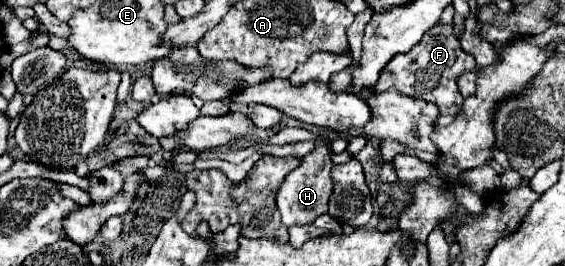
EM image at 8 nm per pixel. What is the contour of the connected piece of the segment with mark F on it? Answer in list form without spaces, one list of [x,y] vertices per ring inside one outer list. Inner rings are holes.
[[[437,23],[427,31],[425,39],[421,39],[409,53],[395,55],[387,63],[387,67],[383,67],[375,91],[387,91],[389,87],[395,87],[403,95],[435,103],[441,115],[457,115],[465,101],[459,93],[457,77],[473,71],[475,67],[475,57],[461,49],[461,39],[457,37],[453,23]]]

